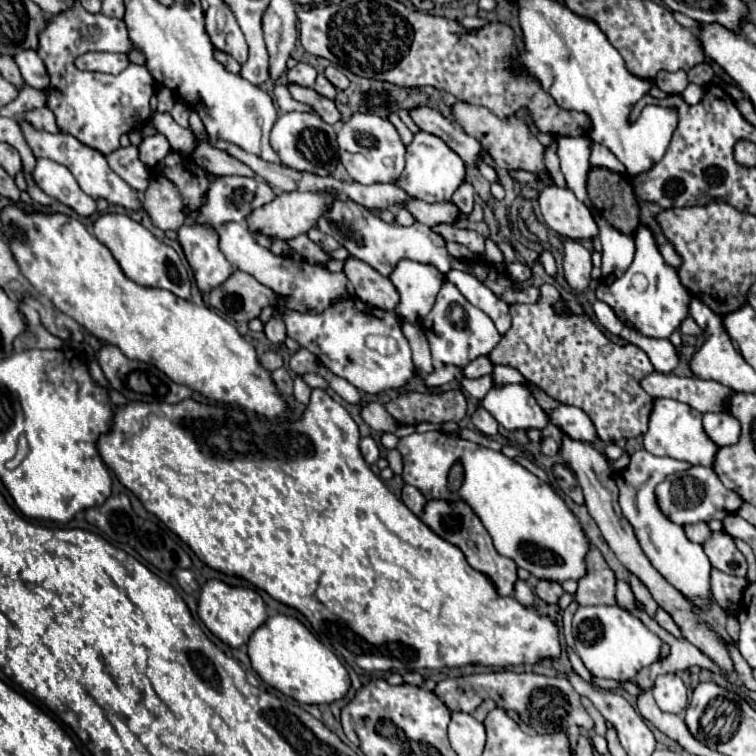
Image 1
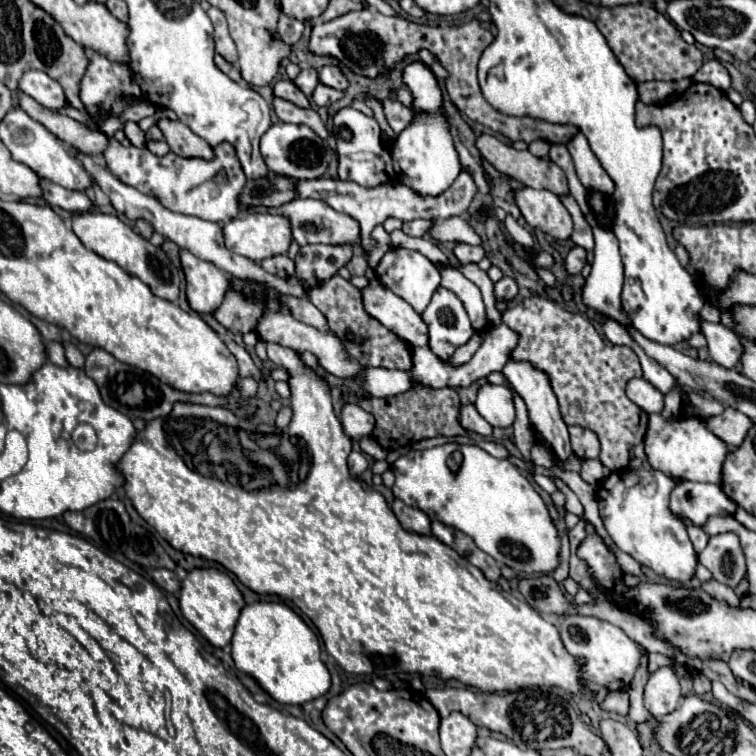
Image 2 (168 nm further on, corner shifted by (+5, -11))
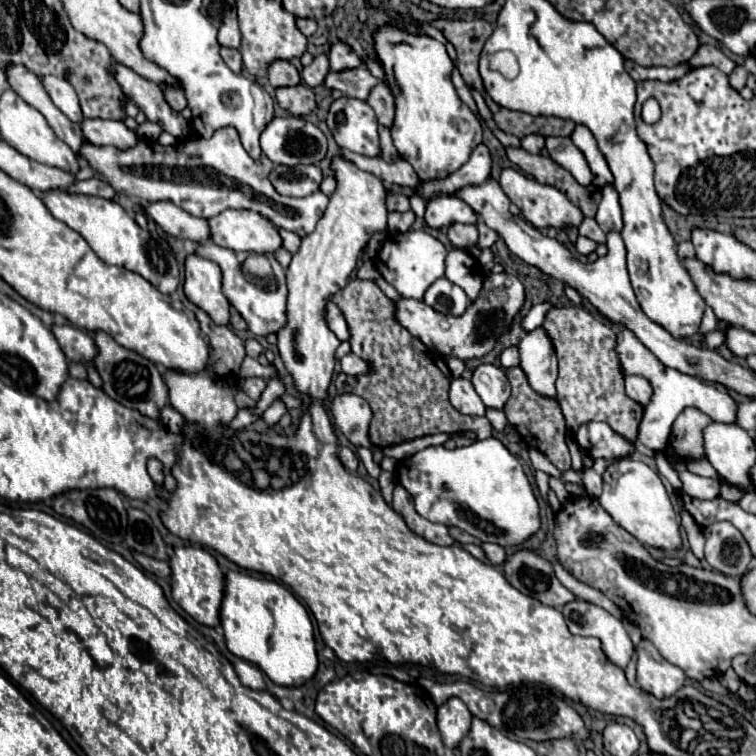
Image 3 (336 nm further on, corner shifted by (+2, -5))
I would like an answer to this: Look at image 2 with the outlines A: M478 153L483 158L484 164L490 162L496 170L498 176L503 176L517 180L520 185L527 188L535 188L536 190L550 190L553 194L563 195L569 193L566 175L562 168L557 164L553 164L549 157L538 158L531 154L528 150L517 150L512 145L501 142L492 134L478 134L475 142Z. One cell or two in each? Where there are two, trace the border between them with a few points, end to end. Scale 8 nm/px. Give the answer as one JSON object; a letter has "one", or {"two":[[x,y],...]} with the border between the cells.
{"A":"one"}

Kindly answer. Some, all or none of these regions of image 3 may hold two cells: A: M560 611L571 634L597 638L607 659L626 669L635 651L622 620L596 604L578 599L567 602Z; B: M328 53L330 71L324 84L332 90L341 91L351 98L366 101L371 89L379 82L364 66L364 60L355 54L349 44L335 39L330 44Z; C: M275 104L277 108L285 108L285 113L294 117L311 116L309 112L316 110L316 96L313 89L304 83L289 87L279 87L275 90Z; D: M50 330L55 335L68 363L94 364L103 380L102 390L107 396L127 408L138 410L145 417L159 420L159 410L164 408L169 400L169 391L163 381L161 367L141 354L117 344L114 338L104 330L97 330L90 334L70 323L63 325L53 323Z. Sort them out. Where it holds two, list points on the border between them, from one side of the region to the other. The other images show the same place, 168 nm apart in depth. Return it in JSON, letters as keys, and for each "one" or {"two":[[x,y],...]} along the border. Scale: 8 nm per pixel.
{"A":"one","B":{"two":[[363,65],[346,69],[330,71]]},"C":"one","D":{"two":[[93,334],[92,336],[97,347],[97,354],[93,360],[94,363]]}}

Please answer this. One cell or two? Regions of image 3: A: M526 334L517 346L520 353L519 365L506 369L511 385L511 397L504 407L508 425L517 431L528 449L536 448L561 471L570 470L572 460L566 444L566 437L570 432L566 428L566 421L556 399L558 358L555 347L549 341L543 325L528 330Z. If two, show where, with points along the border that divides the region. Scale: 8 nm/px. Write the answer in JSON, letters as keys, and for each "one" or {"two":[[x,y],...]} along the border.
{"A":{"two":[[519,365],[526,375],[528,384],[533,389],[546,397],[555,399]]}}

